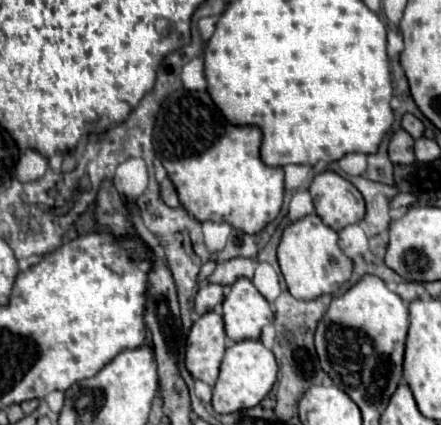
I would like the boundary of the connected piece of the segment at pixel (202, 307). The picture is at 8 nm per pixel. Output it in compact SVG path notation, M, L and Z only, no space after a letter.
M202 283L202 287L198 289L196 297L194 297L194 311L198 315L204 315L208 311L214 311L216 307L220 307L224 299L224 289L222 285L212 285L212 283Z

